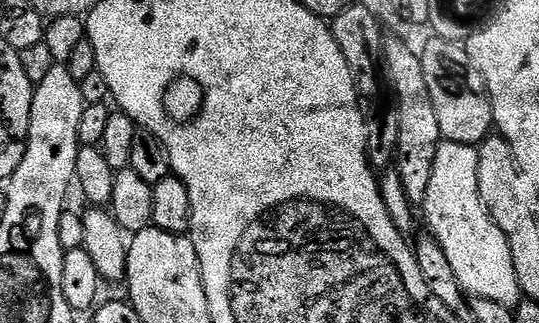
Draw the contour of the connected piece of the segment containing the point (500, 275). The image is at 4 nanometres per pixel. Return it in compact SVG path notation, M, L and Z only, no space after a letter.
M443 140L436 151L432 179L428 179L428 191L420 209L426 216L429 236L444 251L464 294L511 307L523 300L520 283L516 283L516 271L512 267L512 251L508 251L508 239L504 231L496 227L480 199L478 150L475 146Z

